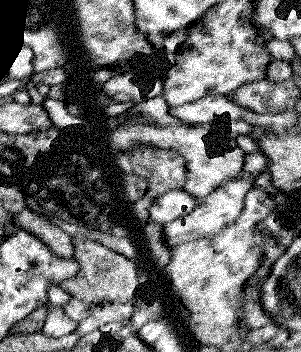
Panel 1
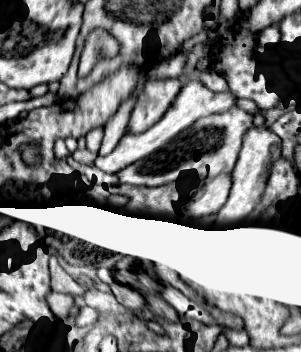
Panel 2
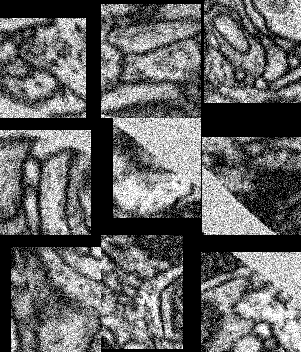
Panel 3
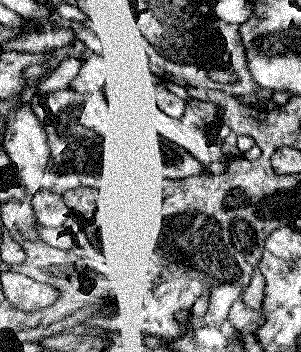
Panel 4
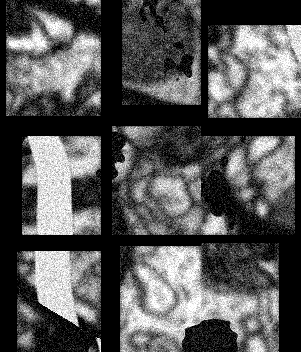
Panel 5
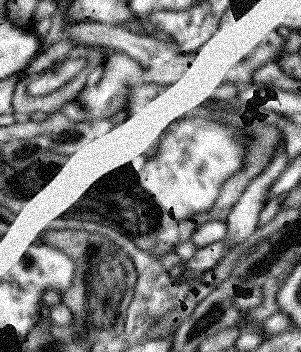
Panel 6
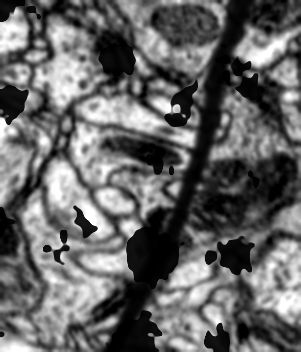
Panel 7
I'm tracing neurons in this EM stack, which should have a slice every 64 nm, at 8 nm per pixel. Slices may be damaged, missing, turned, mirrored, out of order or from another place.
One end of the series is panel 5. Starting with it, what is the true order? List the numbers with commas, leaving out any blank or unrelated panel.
5, 4, 2, 7, 1, 3, 6

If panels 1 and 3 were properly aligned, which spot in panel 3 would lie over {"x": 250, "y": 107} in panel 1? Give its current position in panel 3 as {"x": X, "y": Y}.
{"x": 36, "y": 100}

